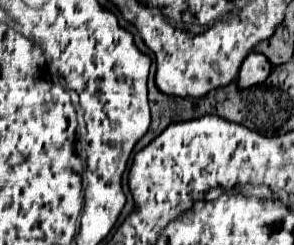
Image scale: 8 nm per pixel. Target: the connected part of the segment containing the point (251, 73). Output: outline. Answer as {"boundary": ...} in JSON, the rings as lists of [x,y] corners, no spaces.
{"boundary":[[[249,54],[239,70],[241,88],[249,88],[253,84],[263,82],[271,72],[271,62],[265,54]]]}

